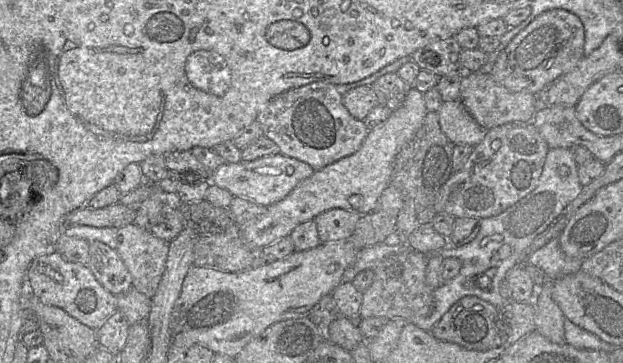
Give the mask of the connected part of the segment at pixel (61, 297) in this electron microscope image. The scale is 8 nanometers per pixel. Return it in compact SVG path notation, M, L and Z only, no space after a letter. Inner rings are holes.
M55 249L36 257L26 274L26 291L47 305L59 307L93 330L100 328L117 310L117 297L94 277L87 264L65 259Z

